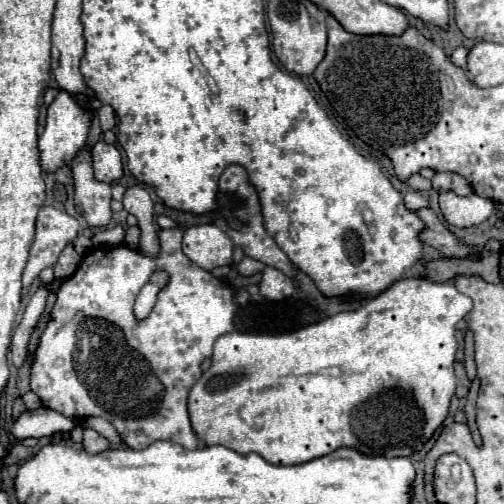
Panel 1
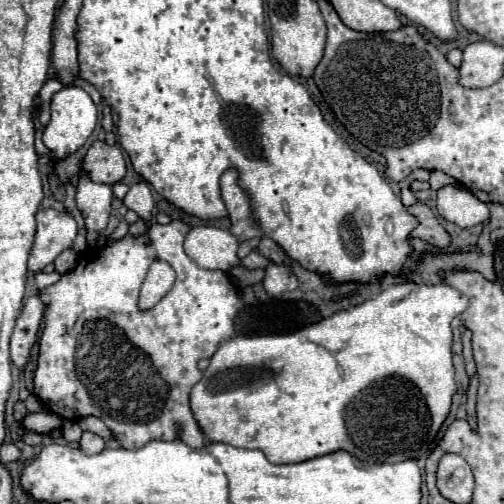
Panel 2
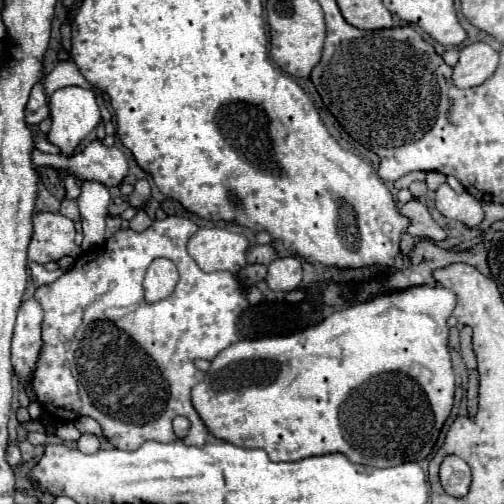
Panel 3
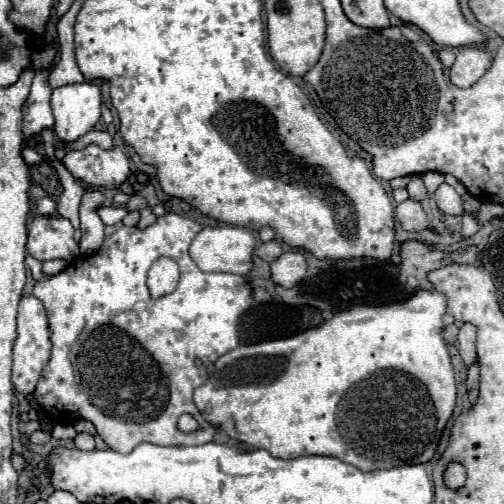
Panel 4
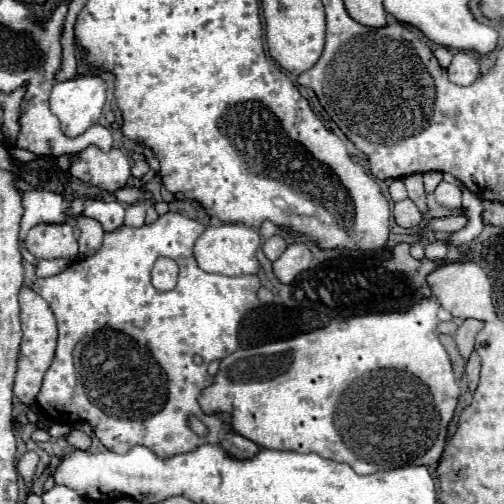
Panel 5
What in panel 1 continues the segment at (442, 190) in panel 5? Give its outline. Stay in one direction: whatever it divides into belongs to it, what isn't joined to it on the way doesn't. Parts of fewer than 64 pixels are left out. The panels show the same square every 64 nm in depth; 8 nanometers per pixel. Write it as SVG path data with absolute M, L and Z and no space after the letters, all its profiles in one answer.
M452 190L440 192L440 210L448 224L458 228L470 228L482 224L492 212L494 204L488 198L480 198L476 194L458 196Z

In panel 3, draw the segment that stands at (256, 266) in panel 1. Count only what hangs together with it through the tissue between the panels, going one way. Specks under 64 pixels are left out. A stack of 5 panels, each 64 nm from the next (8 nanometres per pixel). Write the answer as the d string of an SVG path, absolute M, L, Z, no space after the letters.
M266 244L266 246L252 246L252 250L250 250L250 254L248 254L248 262L250 264L256 264L256 262L260 262L260 264L270 264L270 262L274 262L278 258L278 252L276 252L276 248L274 246L270 246L270 244Z

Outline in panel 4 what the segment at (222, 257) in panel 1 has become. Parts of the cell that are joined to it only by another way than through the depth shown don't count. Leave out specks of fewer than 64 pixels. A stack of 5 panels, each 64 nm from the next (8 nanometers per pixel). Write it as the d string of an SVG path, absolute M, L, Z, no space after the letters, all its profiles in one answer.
M222 224L220 226L202 226L202 232L194 238L190 246L190 256L204 272L230 272L230 274L248 274L252 264L252 254L256 248L256 236L242 226Z

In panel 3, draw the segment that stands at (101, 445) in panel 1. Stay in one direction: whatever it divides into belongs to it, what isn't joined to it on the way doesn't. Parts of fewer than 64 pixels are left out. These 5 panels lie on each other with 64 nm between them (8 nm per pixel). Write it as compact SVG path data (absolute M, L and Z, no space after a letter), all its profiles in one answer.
M82 434L76 444L78 444L78 450L84 454L94 454L96 450L100 450L100 442L94 434Z

